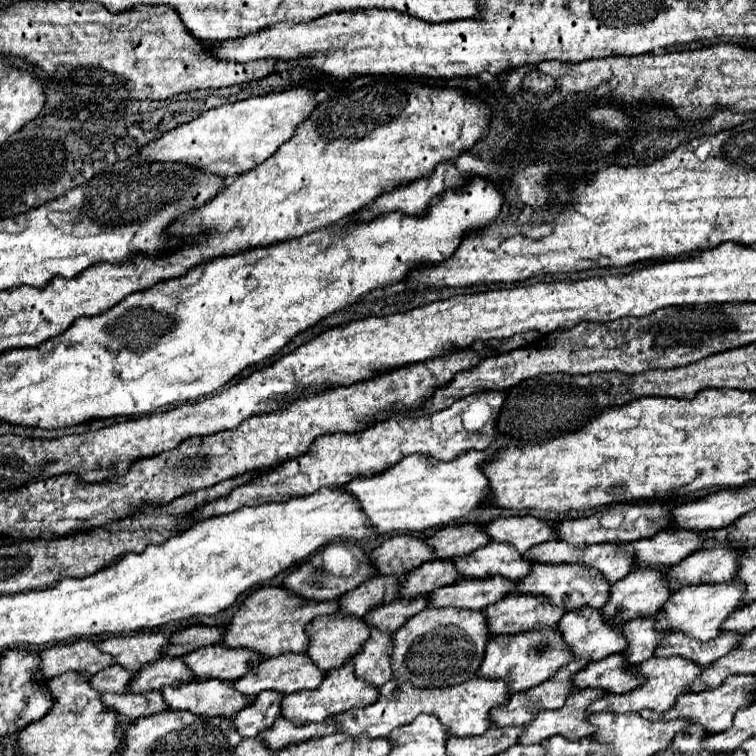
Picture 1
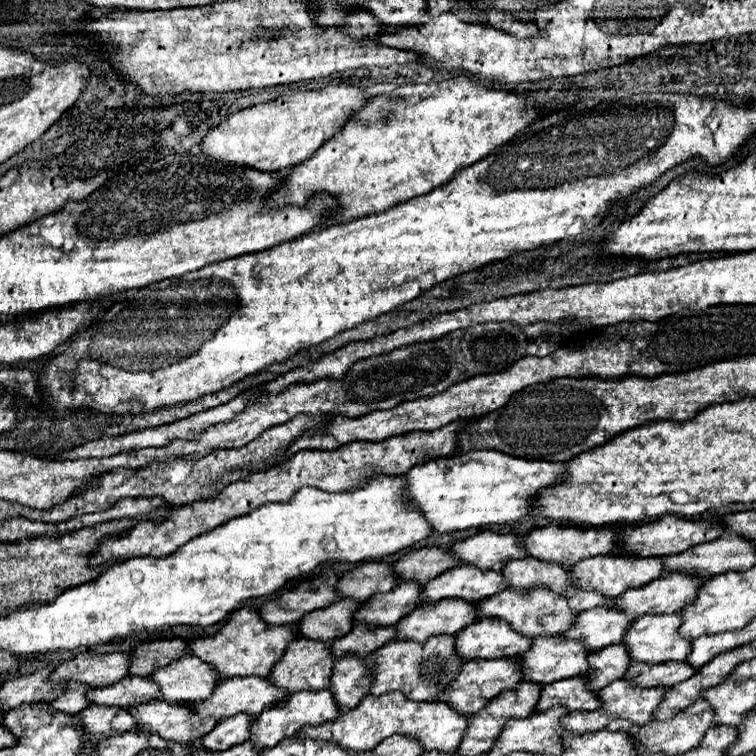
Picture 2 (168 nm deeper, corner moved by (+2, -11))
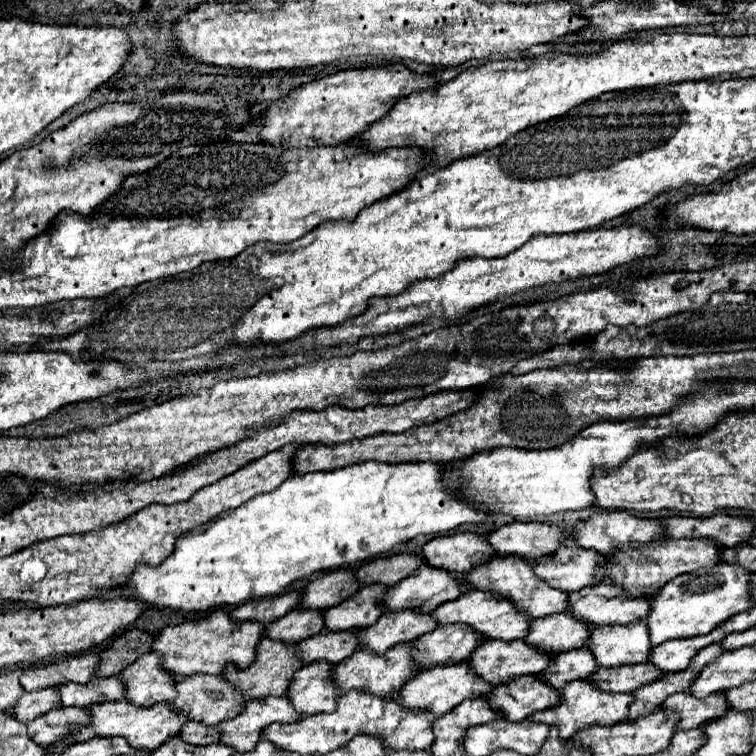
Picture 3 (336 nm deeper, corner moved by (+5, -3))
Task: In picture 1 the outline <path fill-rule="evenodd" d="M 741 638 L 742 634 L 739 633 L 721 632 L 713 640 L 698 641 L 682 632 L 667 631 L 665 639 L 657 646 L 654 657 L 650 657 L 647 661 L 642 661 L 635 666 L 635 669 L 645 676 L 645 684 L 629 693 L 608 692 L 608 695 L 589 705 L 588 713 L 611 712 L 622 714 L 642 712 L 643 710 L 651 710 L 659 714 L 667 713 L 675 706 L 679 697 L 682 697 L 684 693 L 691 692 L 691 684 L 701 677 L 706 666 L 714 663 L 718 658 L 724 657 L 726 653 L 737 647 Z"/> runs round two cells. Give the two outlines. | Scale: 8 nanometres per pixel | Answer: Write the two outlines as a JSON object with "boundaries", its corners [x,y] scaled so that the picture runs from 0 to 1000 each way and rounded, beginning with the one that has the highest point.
{"boundaries":[[[[882,835],[880,845],[869,854],[865,868],[899,868],[923,880],[938,881],[975,856],[980,844],[981,839],[978,837],[954,836],[943,847],[923,848],[902,836]]],[[[885,868],[885,869],[860,869],[856,874],[849,874],[840,881],[848,893],[853,894],[853,905],[847,910],[837,911],[832,917],[808,917],[796,922],[791,927],[786,927],[779,933],[778,943],[808,942],[812,944],[849,942],[851,939],[861,939],[868,943],[882,943],[893,934],[898,922],[905,917],[914,915],[913,907],[917,901],[922,899],[934,885],[931,880],[923,880],[918,874],[906,873],[906,869]]]]}

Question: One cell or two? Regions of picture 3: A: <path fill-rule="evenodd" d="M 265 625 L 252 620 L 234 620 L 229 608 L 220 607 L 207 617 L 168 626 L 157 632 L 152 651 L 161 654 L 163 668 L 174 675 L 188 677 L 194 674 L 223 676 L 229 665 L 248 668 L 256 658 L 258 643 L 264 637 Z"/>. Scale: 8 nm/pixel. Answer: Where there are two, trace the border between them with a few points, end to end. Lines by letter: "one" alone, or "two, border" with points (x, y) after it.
A: one

